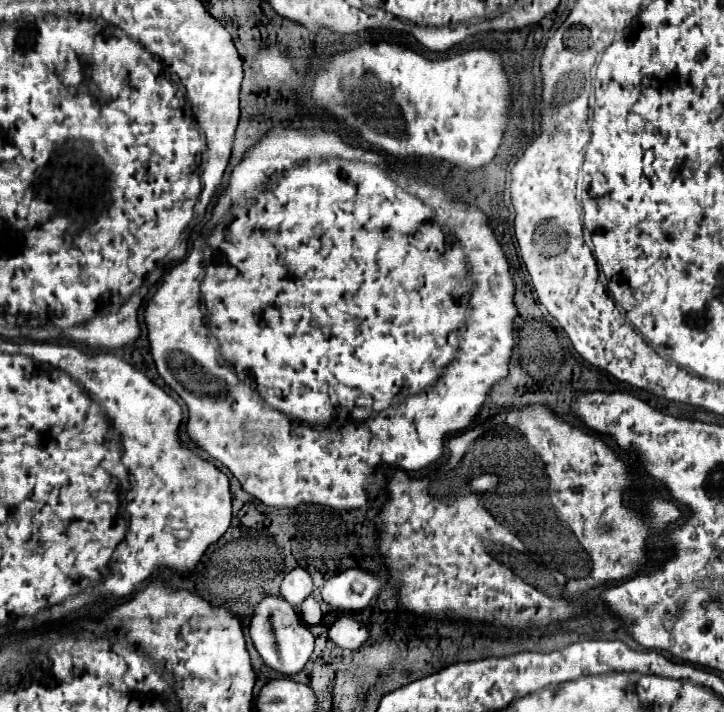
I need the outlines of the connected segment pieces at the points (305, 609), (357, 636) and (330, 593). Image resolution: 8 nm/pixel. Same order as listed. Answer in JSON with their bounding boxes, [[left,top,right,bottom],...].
[[300,596,322,626],[328,616,368,650],[322,568,382,610]]

